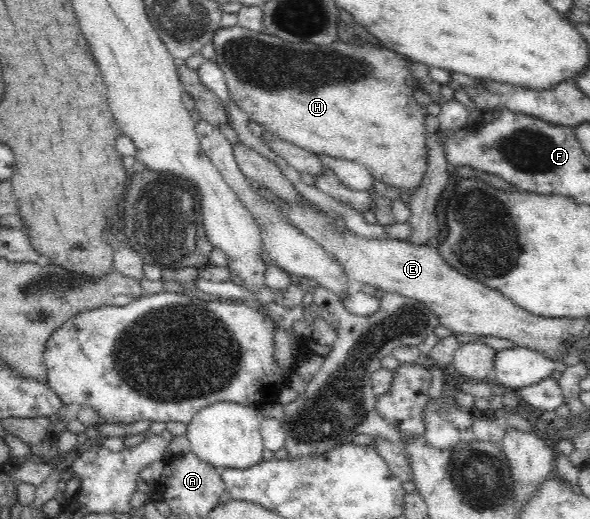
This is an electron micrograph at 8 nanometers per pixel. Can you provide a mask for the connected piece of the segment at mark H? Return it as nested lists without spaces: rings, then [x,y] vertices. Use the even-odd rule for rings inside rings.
[[[239,25],[221,27],[210,42],[214,48],[211,60],[224,73],[229,100],[246,113],[248,120],[314,154],[361,164],[375,179],[402,191],[414,191],[420,186],[426,172],[424,118],[428,112],[425,105],[412,97],[417,85],[406,69],[408,62],[403,55],[367,41],[362,41],[361,45],[338,41],[320,46],[310,42],[286,42],[278,36],[252,32]]]

